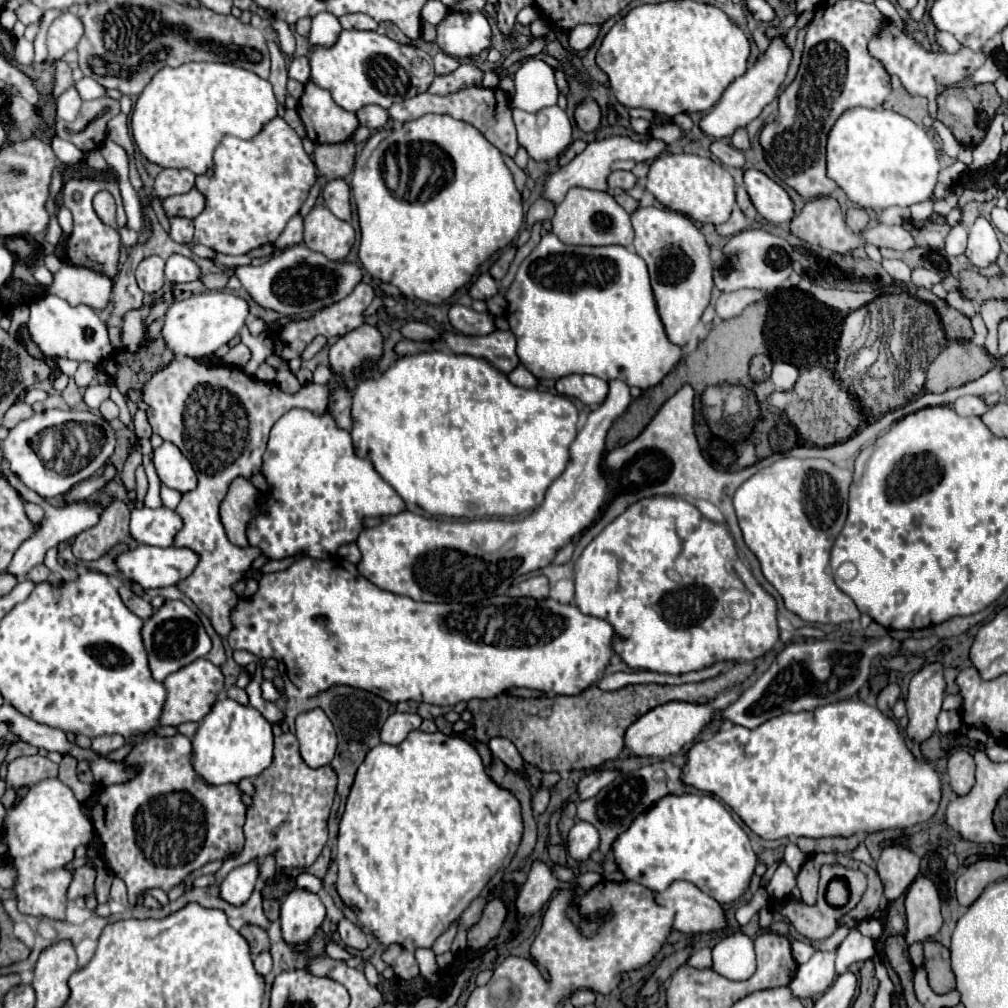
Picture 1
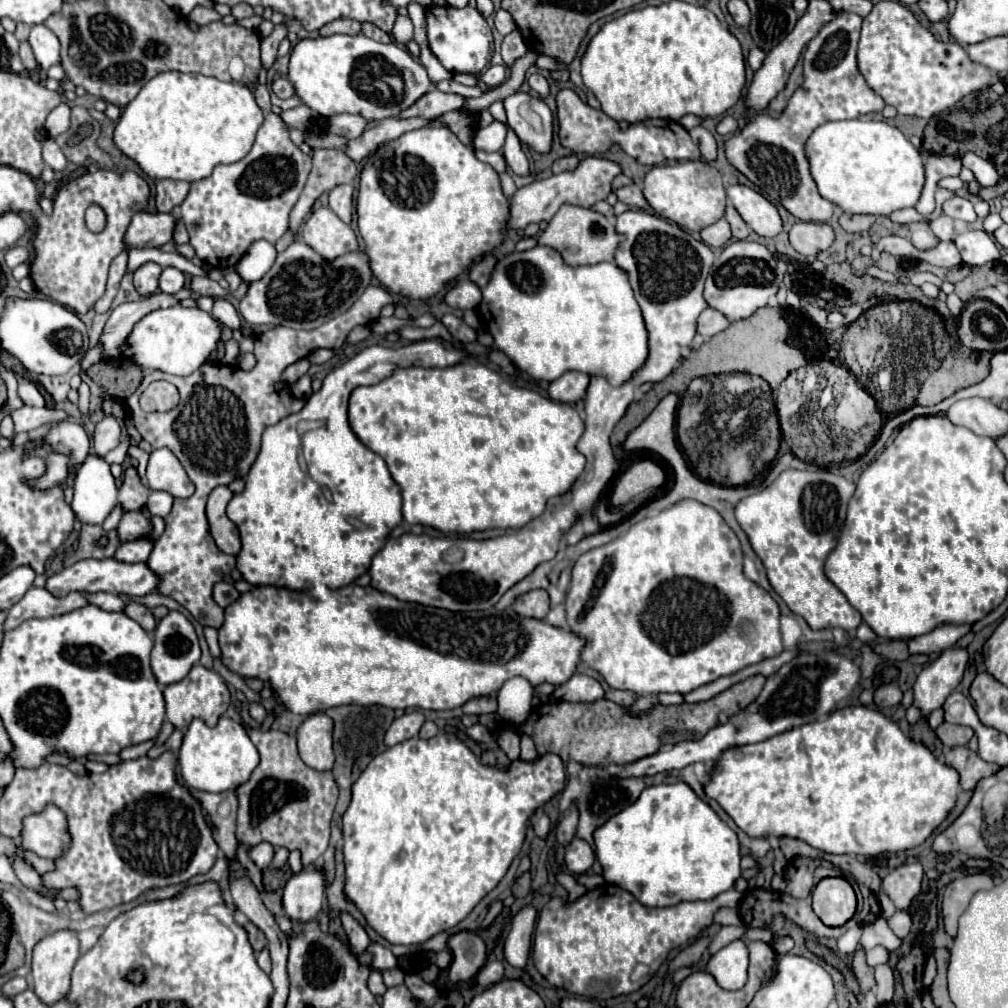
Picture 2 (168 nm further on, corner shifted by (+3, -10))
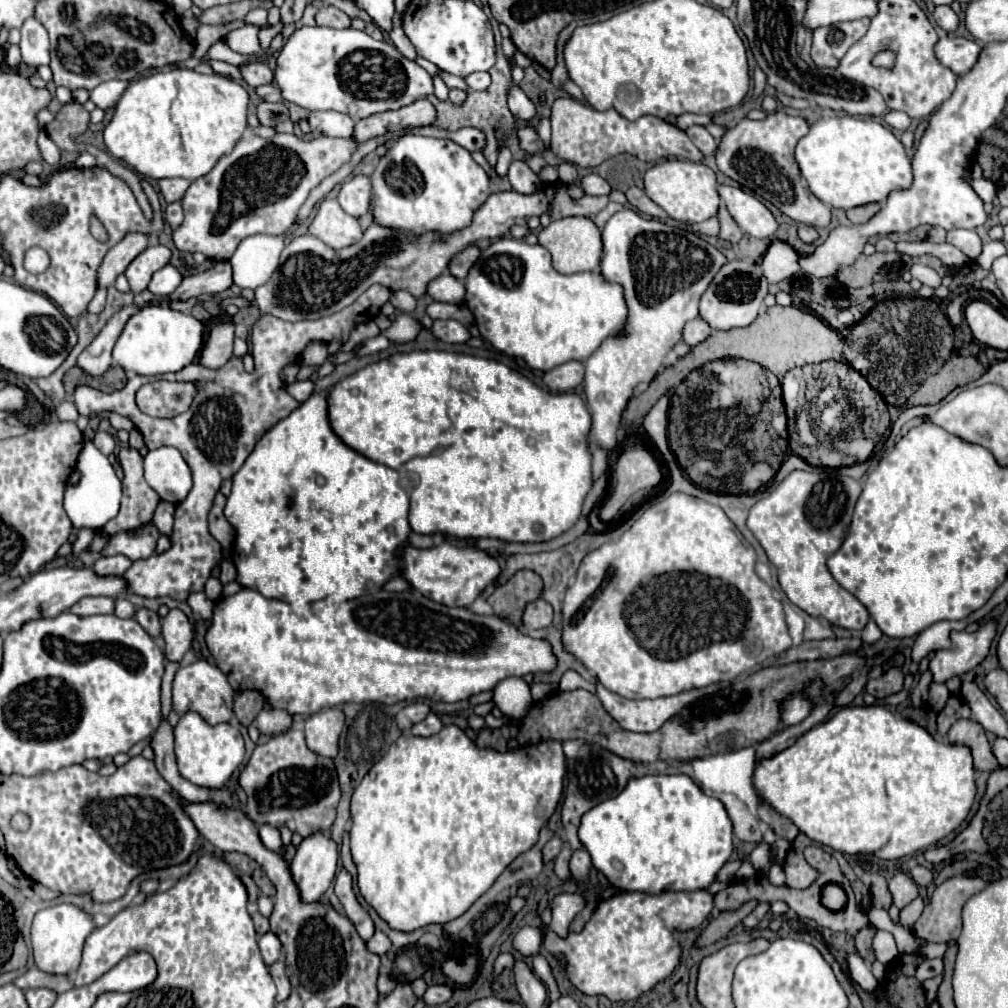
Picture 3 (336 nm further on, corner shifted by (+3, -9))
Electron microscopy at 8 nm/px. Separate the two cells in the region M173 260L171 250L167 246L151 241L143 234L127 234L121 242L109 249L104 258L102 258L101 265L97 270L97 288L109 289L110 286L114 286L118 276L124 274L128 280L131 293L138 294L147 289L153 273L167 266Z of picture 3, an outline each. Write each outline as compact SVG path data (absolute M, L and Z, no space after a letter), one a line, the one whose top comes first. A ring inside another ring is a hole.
M130 233L109 249L97 270L97 288L109 289L125 273L127 266L141 254L152 241L143 234Z
M152 241L141 254L130 262L125 270L124 276L128 280L131 293L138 294L145 291L153 273L173 260L171 250L167 246Z

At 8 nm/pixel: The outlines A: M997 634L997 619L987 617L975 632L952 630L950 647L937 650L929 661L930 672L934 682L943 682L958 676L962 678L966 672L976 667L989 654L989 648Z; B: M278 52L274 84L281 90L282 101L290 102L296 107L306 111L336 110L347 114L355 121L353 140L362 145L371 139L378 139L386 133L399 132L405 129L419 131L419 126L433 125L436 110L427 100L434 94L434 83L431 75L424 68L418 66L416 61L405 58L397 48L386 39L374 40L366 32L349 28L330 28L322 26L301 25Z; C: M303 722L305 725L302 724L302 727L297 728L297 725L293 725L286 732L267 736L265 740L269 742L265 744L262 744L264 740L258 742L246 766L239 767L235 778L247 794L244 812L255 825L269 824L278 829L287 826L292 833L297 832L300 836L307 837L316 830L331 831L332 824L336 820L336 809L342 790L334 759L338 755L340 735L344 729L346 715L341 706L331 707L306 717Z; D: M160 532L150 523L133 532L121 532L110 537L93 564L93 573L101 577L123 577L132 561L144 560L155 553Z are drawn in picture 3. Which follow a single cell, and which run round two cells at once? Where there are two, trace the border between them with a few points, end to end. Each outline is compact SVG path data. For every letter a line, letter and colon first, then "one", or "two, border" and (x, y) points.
A: one
B: two, border (426, 97), (420, 97), (397, 109), (371, 113), (355, 121)
C: two, border (302, 726), (305, 743), (315, 752), (333, 759)
D: two, border (100, 557), (121, 553), (132, 560)

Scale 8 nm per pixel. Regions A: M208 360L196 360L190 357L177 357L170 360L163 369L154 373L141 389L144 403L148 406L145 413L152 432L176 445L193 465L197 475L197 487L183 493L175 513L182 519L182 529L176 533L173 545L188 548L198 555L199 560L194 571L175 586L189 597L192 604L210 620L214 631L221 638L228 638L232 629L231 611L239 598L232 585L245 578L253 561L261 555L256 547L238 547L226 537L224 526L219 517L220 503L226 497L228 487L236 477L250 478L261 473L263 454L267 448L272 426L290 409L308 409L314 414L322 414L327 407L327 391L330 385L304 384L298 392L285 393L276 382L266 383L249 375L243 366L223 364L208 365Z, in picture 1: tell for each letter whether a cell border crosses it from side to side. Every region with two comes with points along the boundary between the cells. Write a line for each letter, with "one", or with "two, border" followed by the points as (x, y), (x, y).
A: one

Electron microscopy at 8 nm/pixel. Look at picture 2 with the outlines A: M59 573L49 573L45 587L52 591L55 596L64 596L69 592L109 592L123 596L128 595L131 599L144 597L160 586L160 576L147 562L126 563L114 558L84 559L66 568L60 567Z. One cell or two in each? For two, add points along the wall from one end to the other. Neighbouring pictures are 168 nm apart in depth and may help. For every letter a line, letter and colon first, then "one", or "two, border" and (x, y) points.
A: one

